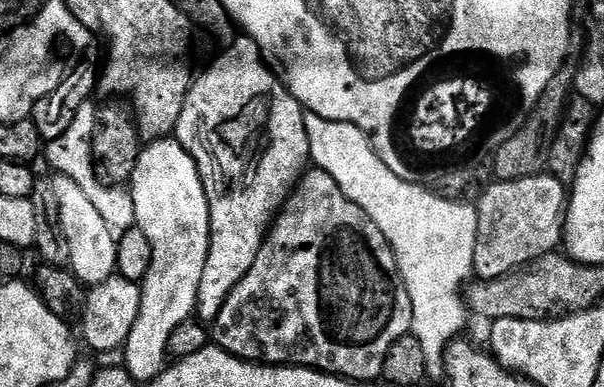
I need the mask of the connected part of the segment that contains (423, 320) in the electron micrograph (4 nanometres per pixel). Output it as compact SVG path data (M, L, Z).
M307 113L305 129L311 142L311 163L318 170L329 173L329 177L333 177L337 185L341 185L341 193L345 193L345 197L349 197L349 201L360 207L375 222L377 229L381 229L388 247L395 254L399 278L411 302L410 334L415 335L417 341L421 341L421 349L425 349L425 361L429 365L442 364L445 349L451 344L452 339L460 338L464 334L463 326L466 325L467 319L469 320L469 311L464 305L461 292L472 278L475 269L473 249L477 237L478 210L467 201L445 201L426 186L419 187L418 182L401 181L401 177L397 177L393 169L389 169L389 165L385 165L385 161L377 157L377 153L371 147L369 136L357 129L357 125L329 121L320 115Z

